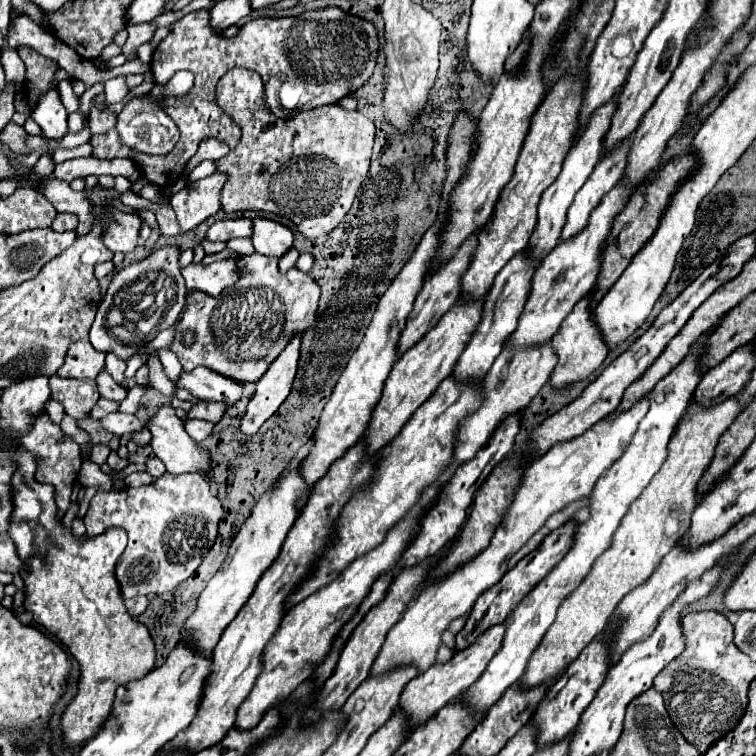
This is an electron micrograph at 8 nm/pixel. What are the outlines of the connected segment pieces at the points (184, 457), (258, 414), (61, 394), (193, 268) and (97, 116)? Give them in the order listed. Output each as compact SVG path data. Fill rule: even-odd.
M161 406L149 420L151 448L173 476L185 472L211 472L209 452L203 450L183 428L173 406Z
M293 336L289 346L269 366L265 376L257 382L255 396L247 404L247 412L241 418L241 432L253 436L265 420L269 420L291 392L291 384L297 372L301 336Z
M55 374L53 378L49 378L49 382L51 382L51 398L63 404L65 412L75 420L87 418L93 404L99 400L97 384L95 384L95 400L93 400L95 380L69 380Z
M223 260L209 266L189 264L181 272L189 290L201 290L209 296L219 296L223 288L233 286L239 280L237 262L239 260Z
M101 110L101 112L91 112L91 134L99 134L99 132L107 132L113 128L113 124L117 122L117 114L113 110Z

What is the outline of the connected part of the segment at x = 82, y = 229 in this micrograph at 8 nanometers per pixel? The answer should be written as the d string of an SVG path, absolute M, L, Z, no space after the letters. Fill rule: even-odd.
M47 178L41 192L57 208L57 212L71 212L79 218L79 226L75 230L77 234L89 232L89 228L93 226L93 206L83 196L83 192L73 192L67 182L61 182L57 178Z

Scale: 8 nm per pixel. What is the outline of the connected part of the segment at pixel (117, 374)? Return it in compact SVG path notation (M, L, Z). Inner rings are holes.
M109 352L105 370L113 376L115 382L121 382L123 380L123 372L125 372L125 360L117 360L117 356L113 356L113 352Z

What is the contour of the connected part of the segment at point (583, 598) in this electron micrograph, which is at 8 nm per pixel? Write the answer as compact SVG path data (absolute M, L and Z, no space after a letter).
M729 398L715 408L701 408L693 404L687 418L681 420L677 432L669 442L669 456L657 476L649 482L645 492L631 504L629 512L621 520L617 532L613 534L613 544L609 550L593 562L589 576L577 586L577 590L559 606L557 618L541 640L539 648L529 658L527 670L521 680L529 686L543 684L545 680L565 672L565 668L579 656L579 652L605 628L605 620L613 614L613 608L621 602L625 594L643 584L659 566L665 554L677 544L677 538L691 524L691 514L697 506L695 488L705 468L713 460L715 446L721 434L731 426L739 414L737 398Z

